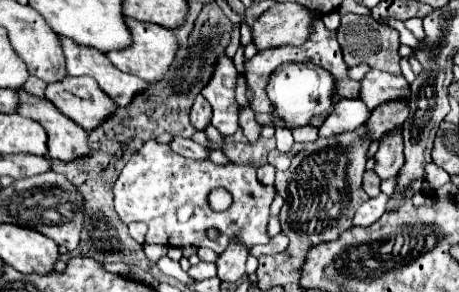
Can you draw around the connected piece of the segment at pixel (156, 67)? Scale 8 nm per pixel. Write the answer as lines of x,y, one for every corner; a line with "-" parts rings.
126,19
126,23
130,25
130,33
132,33
132,45
128,49
122,49
122,51
116,51
116,53
110,53
106,55
112,65
116,65
120,71
124,73
130,73
130,75
136,75
148,83
156,83
160,81
166,71
170,69
174,57
176,57
176,51
178,51
178,39
176,35
170,31
170,29
164,29
160,25
152,25
152,23
140,23
140,21
130,21

